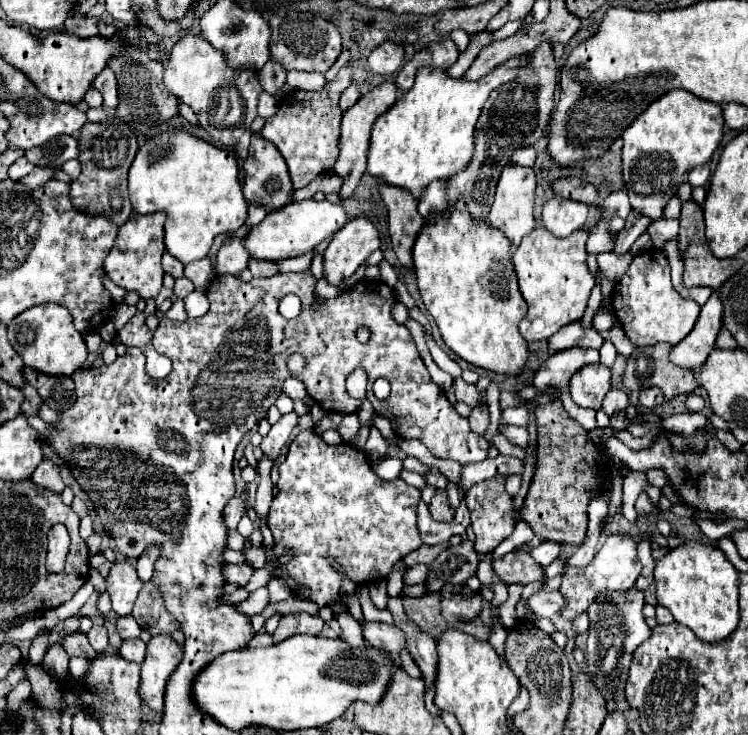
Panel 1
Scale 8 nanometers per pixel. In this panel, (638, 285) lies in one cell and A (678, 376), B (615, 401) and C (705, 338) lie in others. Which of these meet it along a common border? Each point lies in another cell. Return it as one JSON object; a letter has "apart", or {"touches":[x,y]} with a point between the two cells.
{"A":{"touches":[654,344]},"B":"apart","C":{"touches":[691,329]}}

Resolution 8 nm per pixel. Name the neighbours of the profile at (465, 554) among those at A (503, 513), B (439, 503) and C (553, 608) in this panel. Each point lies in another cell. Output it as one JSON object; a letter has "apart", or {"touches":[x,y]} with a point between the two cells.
{"A":{"touches":[474,548]},"B":"apart","C":"apart"}

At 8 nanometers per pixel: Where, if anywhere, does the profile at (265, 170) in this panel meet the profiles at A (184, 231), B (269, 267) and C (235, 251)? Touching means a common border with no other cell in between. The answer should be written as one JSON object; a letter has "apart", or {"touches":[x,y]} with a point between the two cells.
{"A":{"touches":[243,195]},"B":"apart","C":"apart"}

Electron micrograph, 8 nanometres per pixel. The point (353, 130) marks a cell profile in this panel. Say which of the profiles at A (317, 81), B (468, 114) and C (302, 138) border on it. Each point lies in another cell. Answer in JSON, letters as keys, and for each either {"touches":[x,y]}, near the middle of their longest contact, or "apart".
{"A":"apart","B":{"touches":[372,128]},"C":{"touches":[338,141]}}

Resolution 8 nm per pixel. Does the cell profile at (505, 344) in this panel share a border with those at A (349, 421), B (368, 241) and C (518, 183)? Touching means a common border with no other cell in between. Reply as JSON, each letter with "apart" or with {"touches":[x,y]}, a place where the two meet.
{"A":"apart","B":"apart","C":{"touches":[502,233]}}

